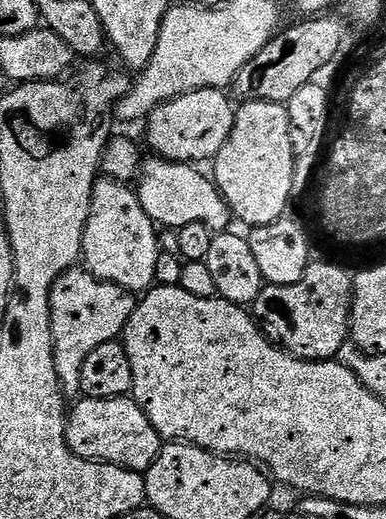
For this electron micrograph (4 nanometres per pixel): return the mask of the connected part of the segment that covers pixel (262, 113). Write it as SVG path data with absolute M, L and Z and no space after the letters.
M245 102L236 109L235 123L229 132L229 140L225 140L221 152L213 159L215 165L213 181L223 193L227 207L238 221L240 218L247 228L264 226L284 217L288 213L287 205L292 205L294 163L291 125L286 105L282 102Z

